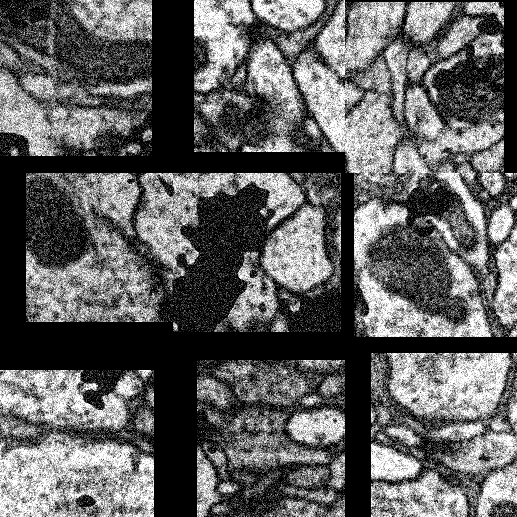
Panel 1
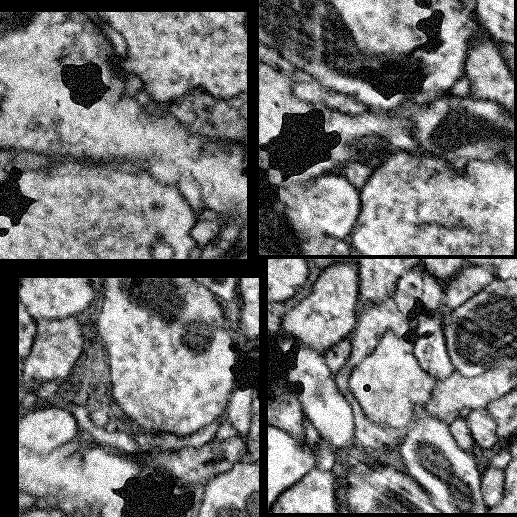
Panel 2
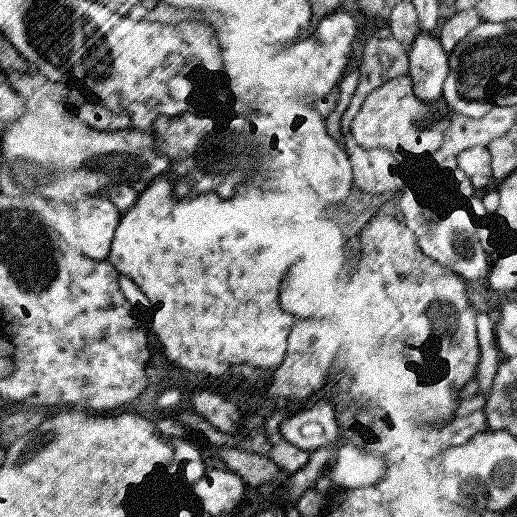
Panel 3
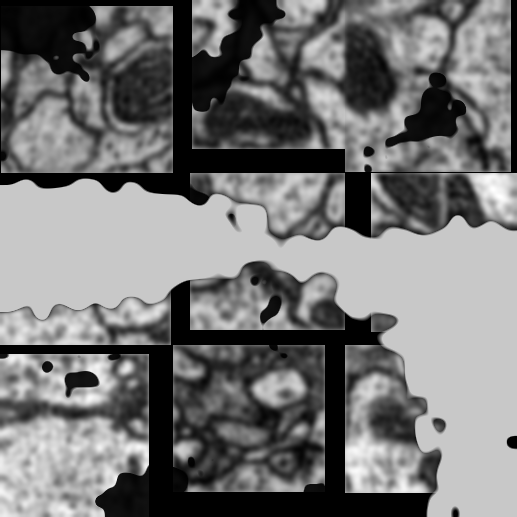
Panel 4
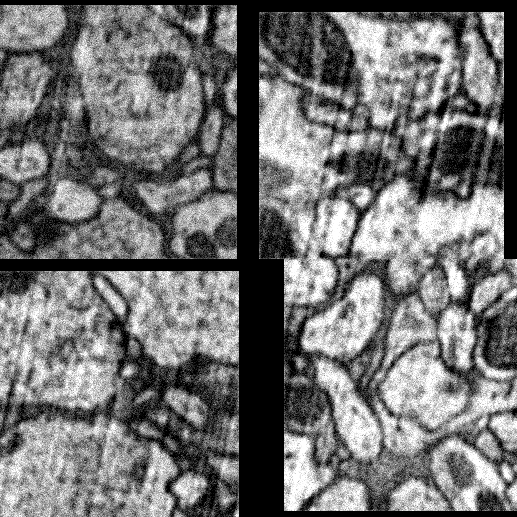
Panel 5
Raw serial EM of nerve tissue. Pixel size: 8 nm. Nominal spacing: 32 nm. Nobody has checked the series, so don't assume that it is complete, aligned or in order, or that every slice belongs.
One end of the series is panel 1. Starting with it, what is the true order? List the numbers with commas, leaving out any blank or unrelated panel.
1, 2, 4, 5, 3

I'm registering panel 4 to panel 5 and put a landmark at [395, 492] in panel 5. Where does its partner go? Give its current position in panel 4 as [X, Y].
[359, 388]

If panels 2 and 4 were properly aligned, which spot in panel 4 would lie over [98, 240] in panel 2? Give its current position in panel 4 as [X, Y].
[76, 491]

